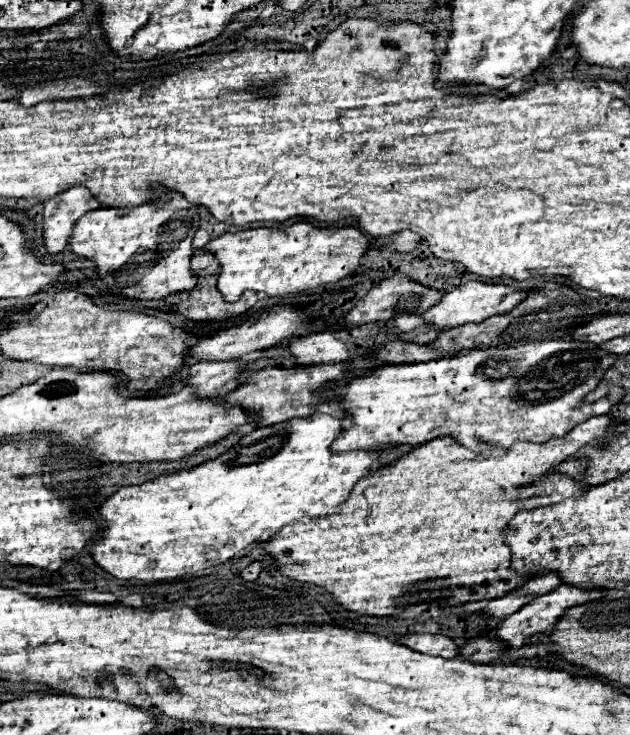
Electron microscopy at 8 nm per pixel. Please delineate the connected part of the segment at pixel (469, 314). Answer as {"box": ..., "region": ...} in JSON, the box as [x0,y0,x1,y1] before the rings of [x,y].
{"box":[424,281,532,329],"region":[[[466,281],[466,283],[450,289],[442,297],[440,303],[436,303],[432,309],[428,309],[424,313],[424,319],[438,329],[450,329],[450,327],[458,327],[458,325],[464,325],[464,323],[480,323],[480,321],[484,321],[492,315],[512,311],[530,293],[532,293],[532,289],[514,291],[508,285],[496,285],[496,283],[484,283],[484,281]]]}

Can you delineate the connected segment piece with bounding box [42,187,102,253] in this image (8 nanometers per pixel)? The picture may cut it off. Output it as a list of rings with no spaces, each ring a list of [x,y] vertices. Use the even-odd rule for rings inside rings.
[[[72,187],[44,201],[44,245],[48,253],[60,253],[68,247],[68,237],[76,221],[92,209],[102,207],[86,187]]]

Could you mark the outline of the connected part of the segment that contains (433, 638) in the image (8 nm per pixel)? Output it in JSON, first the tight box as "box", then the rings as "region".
{"box":[400,635,458,659],"region":[[[406,635],[400,643],[426,655],[440,655],[444,659],[458,657],[458,645],[446,635]]]}

